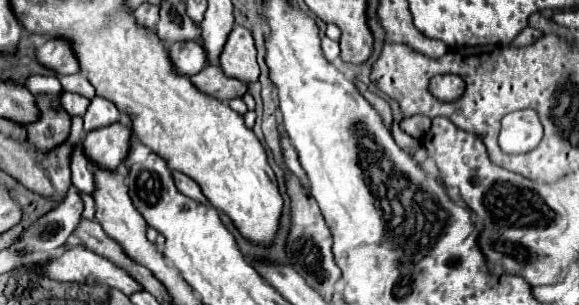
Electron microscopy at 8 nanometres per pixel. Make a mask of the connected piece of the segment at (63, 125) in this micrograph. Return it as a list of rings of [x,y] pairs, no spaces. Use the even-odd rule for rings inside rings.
[[[36,96],[42,118],[30,126],[24,126],[28,132],[28,144],[34,150],[50,152],[60,146],[70,132],[70,116],[60,106],[60,96]]]

